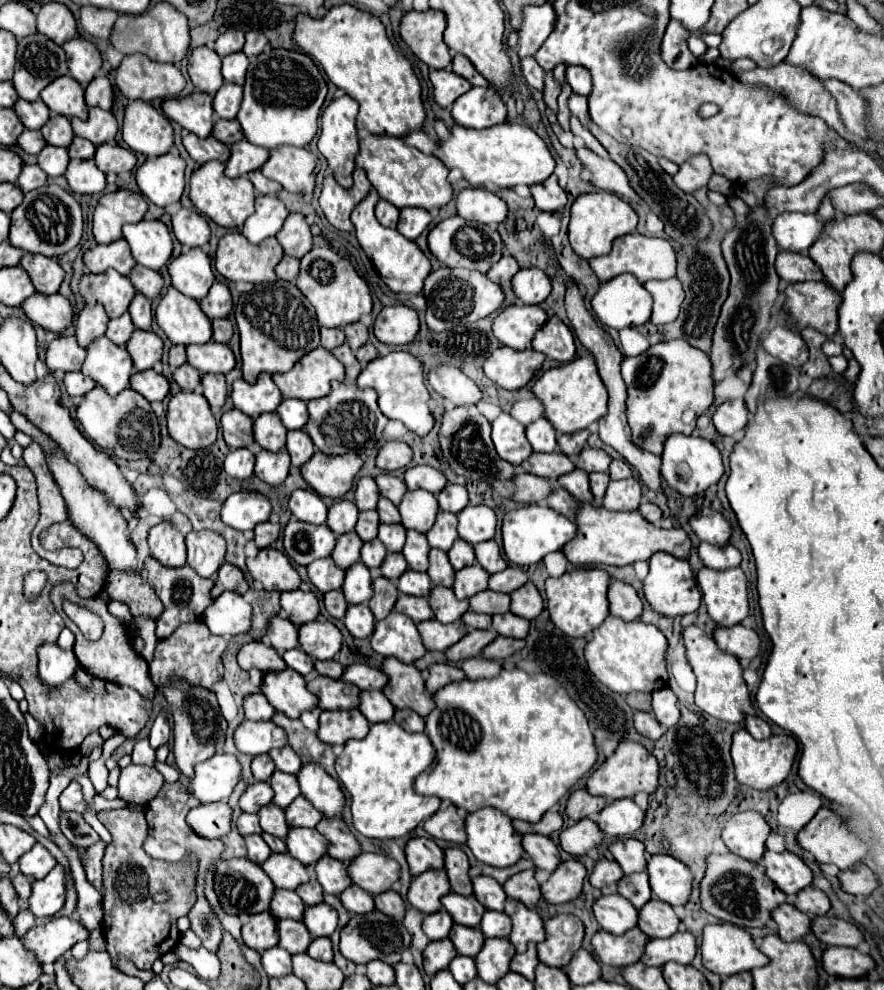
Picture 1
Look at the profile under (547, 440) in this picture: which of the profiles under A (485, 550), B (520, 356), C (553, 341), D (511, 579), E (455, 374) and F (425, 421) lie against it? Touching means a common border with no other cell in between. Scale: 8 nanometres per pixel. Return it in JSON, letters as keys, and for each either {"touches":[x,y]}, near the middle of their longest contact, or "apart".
{"A":"apart","B":"apart","C":"apart","D":"apart","E":"apart","F":"apart"}

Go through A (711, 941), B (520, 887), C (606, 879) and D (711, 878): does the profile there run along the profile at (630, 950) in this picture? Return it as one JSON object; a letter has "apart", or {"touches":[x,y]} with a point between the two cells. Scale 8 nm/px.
{"A":"apart","B":"apart","C":"apart","D":"apart"}

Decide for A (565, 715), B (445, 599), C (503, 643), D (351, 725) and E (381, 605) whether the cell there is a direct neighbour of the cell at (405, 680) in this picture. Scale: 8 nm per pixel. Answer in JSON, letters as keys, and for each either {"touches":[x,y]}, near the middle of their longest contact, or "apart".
{"A":{"touches":[433,707]},"B":"apart","C":"apart","D":"apart","E":"apart"}

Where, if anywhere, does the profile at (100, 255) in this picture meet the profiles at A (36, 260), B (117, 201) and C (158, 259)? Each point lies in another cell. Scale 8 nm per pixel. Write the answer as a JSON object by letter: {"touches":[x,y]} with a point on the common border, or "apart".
{"A":"apart","B":{"touches":[110,242]},"C":{"touches":[129,248]}}

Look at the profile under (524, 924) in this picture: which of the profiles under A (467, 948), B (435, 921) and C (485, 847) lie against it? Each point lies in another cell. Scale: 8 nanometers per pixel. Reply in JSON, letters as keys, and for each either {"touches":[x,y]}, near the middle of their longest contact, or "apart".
{"A":"apart","B":"apart","C":"apart"}

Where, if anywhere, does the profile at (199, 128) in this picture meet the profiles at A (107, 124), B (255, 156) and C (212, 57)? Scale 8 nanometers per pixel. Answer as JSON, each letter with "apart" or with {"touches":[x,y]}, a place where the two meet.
{"A":"apart","B":"apart","C":{"touches":[204,92]}}

